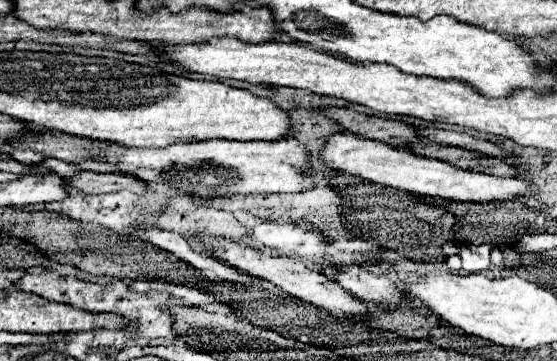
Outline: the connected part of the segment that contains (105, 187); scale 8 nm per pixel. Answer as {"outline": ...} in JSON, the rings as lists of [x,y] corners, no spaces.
{"outline":[[[81,171],[75,173],[73,177],[65,179],[69,187],[79,189],[83,193],[93,193],[93,195],[101,195],[101,193],[111,193],[111,191],[133,191],[133,193],[145,193],[145,183],[141,183],[139,179],[131,177],[131,175],[121,175],[121,173],[93,173],[93,171]]]}

